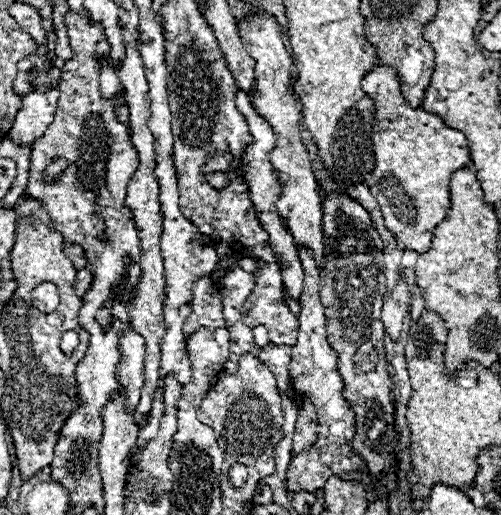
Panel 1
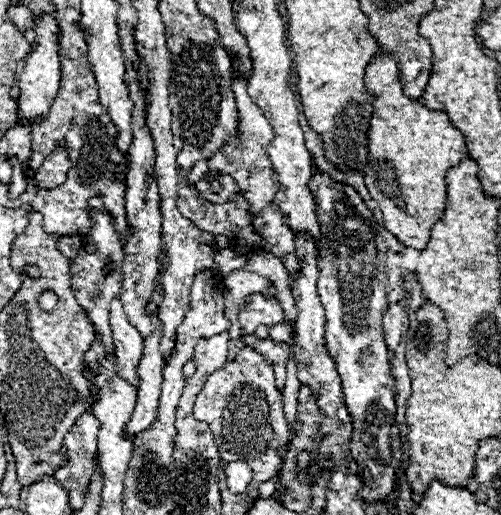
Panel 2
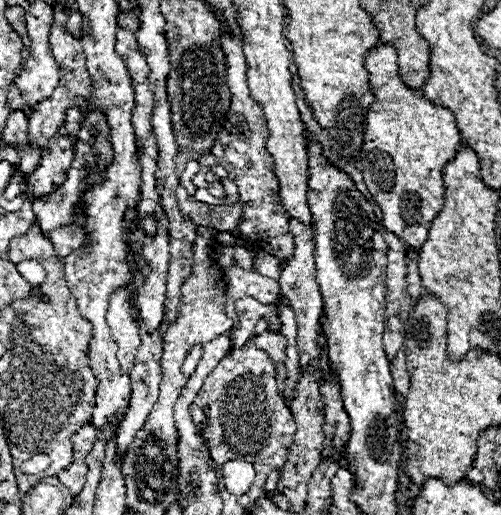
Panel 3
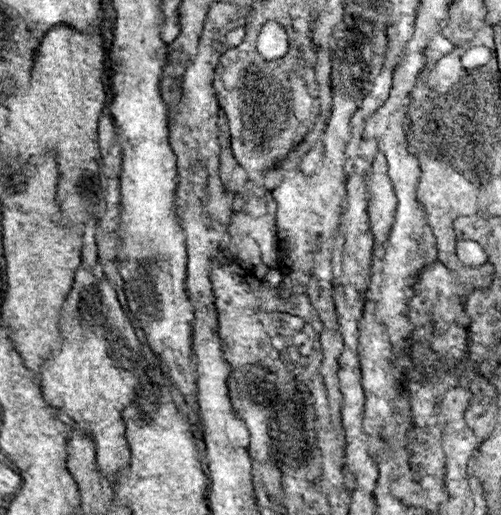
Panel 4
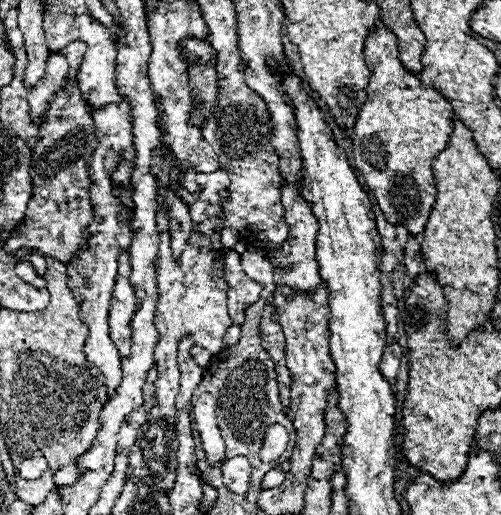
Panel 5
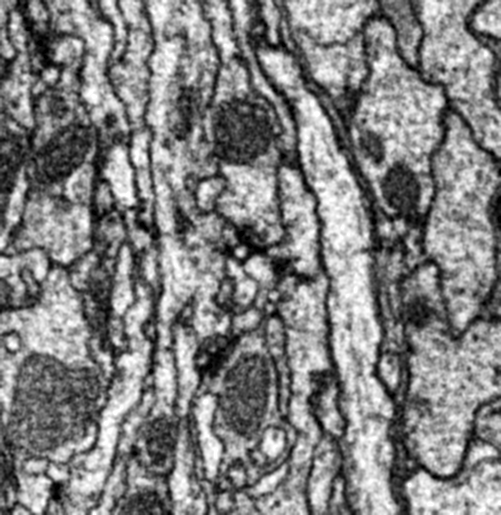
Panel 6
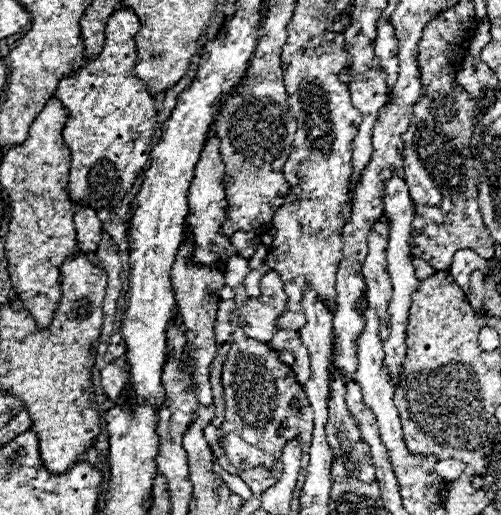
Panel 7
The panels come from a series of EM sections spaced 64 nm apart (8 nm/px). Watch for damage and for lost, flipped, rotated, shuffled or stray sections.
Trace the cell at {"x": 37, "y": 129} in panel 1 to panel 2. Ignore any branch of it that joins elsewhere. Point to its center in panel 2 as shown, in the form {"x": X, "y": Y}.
{"x": 39, "y": 83}

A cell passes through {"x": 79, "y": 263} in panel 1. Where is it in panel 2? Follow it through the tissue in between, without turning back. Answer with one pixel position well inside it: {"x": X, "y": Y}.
{"x": 68, "y": 245}

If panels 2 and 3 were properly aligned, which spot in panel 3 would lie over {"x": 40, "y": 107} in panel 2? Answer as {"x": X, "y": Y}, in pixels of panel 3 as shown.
{"x": 40, "y": 107}

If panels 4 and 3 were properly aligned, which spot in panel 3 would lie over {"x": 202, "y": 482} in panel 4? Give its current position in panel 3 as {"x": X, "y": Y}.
{"x": 290, "y": 31}

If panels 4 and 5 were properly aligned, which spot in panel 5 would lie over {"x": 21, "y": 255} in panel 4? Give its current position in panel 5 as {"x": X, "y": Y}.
{"x": 480, "y": 251}

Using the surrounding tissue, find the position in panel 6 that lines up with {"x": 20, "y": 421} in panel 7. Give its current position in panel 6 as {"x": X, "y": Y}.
{"x": 480, "y": 421}

